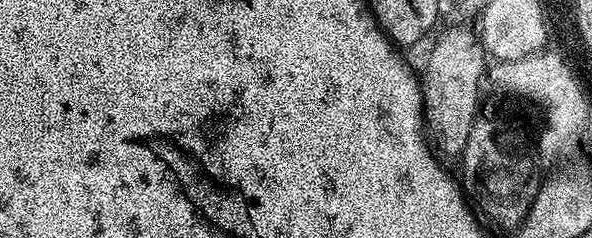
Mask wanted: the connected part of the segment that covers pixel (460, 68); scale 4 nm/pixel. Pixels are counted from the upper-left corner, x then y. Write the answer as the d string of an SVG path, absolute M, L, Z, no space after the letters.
M469 29L444 30L438 37L437 44L429 51L425 76L422 74L419 79L423 123L435 147L437 142L436 150L442 156L460 157L464 152L472 122L479 118L477 98L481 95L481 78L485 75L485 65L487 66L487 56L475 42L474 32L472 35Z

